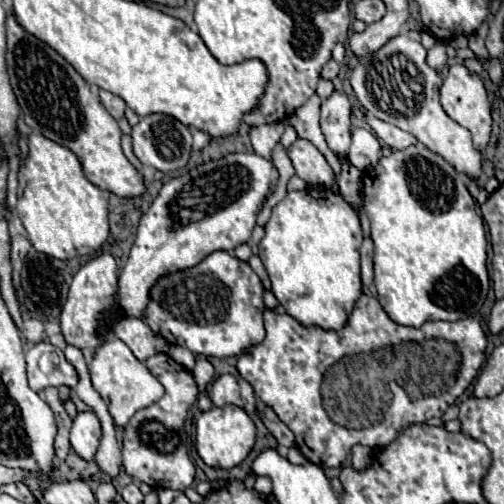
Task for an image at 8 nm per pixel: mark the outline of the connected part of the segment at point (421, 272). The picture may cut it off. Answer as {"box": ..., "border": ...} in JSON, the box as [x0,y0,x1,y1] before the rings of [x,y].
{"box":[364,144,488,326],"border":[[[414,144],[408,146],[404,150],[394,150],[390,156],[384,156],[378,160],[378,164],[374,166],[370,178],[364,178],[364,210],[366,216],[370,220],[372,226],[372,240],[374,240],[374,284],[378,290],[378,302],[382,304],[382,308],[386,310],[386,314],[402,324],[402,326],[422,326],[428,320],[462,320],[464,316],[476,316],[478,310],[482,308],[486,294],[488,294],[488,270],[486,270],[486,230],[484,230],[484,222],[482,216],[477,210],[477,204],[474,198],[470,196],[462,176],[440,156],[430,152],[428,148],[424,148],[422,144]]]}

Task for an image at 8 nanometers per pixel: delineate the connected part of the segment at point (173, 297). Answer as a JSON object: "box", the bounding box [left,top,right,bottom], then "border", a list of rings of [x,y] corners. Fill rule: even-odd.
{"box":[144,252,264,358],"border":[[[212,252],[188,270],[164,274],[150,288],[144,320],[168,344],[188,348],[192,354],[228,358],[264,340],[264,286],[248,262],[228,252]]]}

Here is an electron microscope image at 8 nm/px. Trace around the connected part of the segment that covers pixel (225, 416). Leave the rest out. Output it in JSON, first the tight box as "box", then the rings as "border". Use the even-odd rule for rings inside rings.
{"box":[196,406,256,468],"border":[[[238,406],[210,408],[202,412],[196,420],[196,450],[200,458],[214,468],[232,468],[240,464],[254,446],[256,426],[252,418]]]}

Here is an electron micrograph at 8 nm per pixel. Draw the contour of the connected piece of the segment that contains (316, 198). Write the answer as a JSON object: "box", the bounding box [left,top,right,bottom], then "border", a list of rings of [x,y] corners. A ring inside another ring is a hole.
{"box":[260,188,364,330],"border":[[[306,188],[302,192],[288,192],[282,202],[272,208],[266,234],[260,240],[260,258],[270,276],[272,292],[286,312],[302,326],[320,326],[324,330],[340,330],[350,318],[356,300],[362,294],[360,284],[360,254],[358,248],[364,240],[356,210],[332,190]]]}

